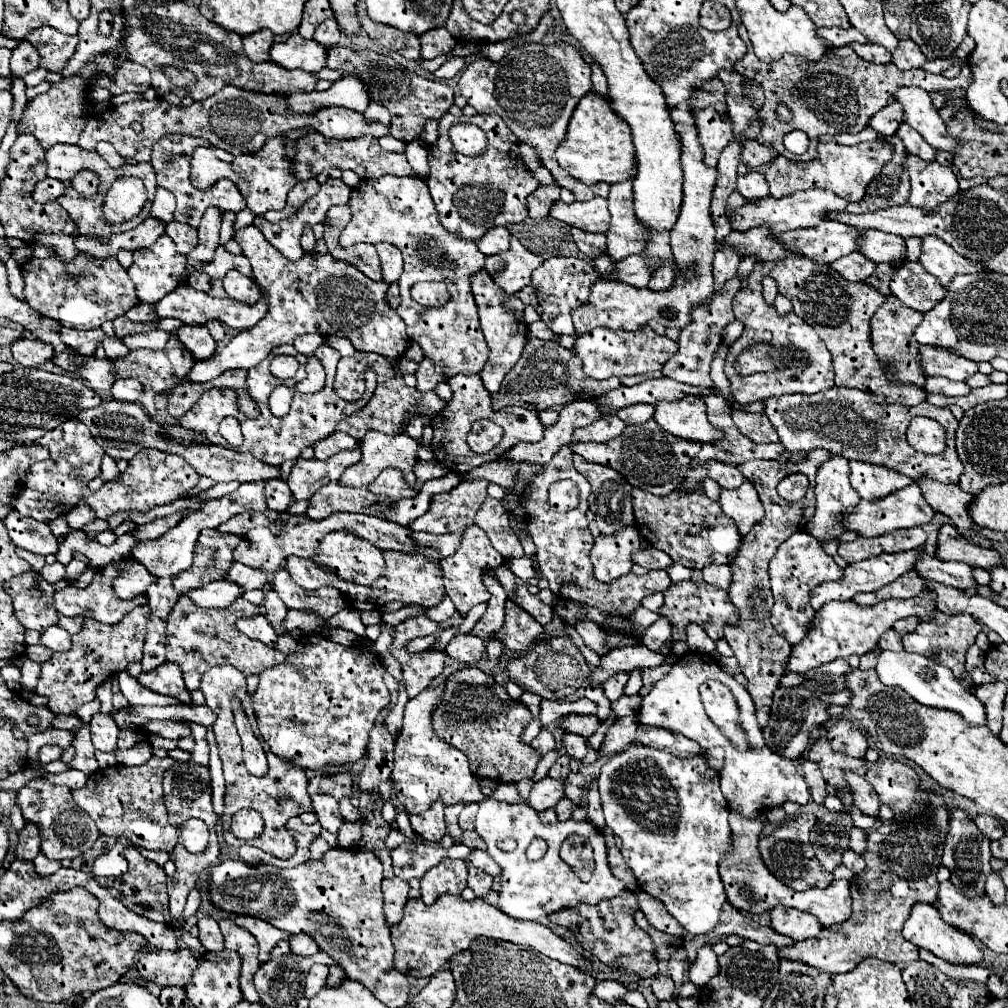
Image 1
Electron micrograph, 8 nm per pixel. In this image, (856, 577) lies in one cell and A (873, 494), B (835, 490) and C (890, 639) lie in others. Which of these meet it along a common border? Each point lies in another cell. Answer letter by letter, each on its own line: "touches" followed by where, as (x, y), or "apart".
A: apart
B: apart
C: apart

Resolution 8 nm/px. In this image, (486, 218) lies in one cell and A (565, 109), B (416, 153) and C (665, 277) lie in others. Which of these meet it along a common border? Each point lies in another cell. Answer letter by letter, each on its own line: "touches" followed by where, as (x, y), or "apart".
A: touches (504, 124)
B: touches (428, 162)
C: apart

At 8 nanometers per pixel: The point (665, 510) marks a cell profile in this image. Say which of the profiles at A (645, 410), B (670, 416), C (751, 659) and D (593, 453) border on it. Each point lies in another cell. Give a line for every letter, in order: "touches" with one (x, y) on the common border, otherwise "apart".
A: apart
B: apart
C: touches (737, 550)
D: touches (655, 494)

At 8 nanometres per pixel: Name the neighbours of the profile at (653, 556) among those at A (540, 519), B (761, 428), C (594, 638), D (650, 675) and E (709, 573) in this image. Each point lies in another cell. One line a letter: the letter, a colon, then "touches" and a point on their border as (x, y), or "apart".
A: touches (657, 568)
B: apart
C: apart
D: apart
E: apart

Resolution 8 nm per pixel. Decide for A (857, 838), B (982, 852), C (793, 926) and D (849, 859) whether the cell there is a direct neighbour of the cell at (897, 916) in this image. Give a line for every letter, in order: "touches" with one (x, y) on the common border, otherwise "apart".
A: touches (865, 846)
B: touches (943, 847)
C: touches (808, 938)
D: touches (864, 867)

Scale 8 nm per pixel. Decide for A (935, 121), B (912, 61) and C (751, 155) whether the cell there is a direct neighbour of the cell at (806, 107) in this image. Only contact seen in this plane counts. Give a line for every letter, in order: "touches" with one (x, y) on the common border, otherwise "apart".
A: touches (911, 86)
B: touches (903, 69)
C: touches (769, 145)

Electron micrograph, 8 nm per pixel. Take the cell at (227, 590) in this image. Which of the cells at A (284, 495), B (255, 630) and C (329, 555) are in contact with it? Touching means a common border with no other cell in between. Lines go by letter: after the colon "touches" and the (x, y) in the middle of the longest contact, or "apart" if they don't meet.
A: apart
B: apart
C: apart

